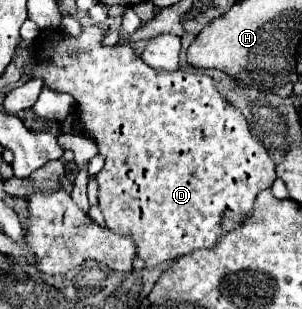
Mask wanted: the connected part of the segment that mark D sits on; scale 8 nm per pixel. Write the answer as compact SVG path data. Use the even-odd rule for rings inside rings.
M97 26L83 28L79 38L69 38L61 30L53 30L51 42L39 36L35 52L41 62L33 76L41 78L51 90L75 98L83 130L91 134L99 146L99 154L105 156L105 166L97 174L97 182L99 206L107 226L115 234L133 236L137 254L145 266L157 266L193 250L217 246L217 240L225 232L241 226L251 216L257 194L277 178L273 160L249 132L243 114L217 92L207 74L155 70L129 44L101 46L101 38L103 32ZM67 46L81 46L83 54L67 56Z

